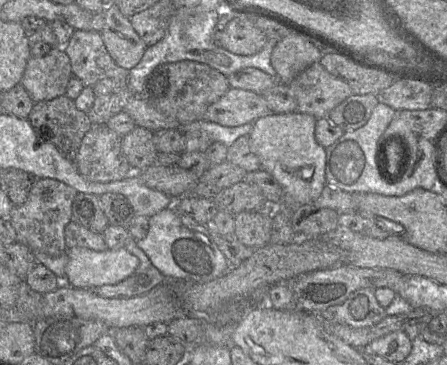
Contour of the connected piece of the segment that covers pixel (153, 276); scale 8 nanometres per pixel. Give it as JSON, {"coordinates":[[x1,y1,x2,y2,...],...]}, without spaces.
{"coordinates":[[130,236,124,248,139,259,139,265,135,272,122,282,95,288,94,292,103,298,122,299,137,297,147,294,156,286,167,281,151,263,145,252,138,247,136,239]]}

